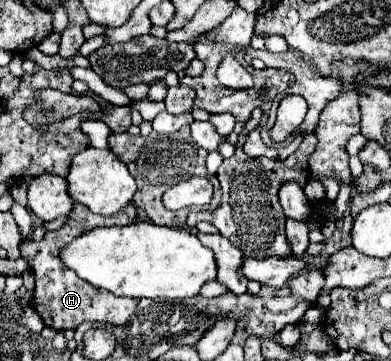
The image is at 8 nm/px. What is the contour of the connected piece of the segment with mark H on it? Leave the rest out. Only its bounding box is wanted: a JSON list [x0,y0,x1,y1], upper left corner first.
[21,205,137,331]

